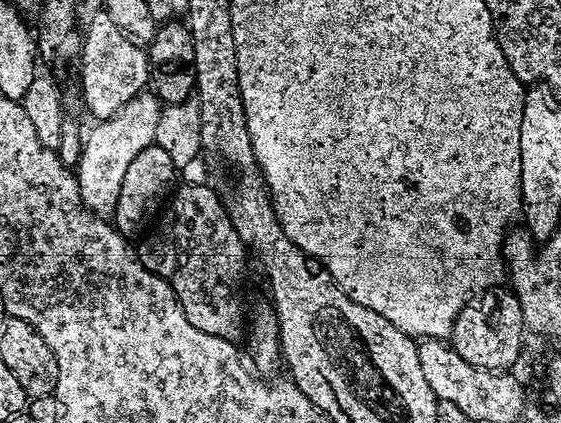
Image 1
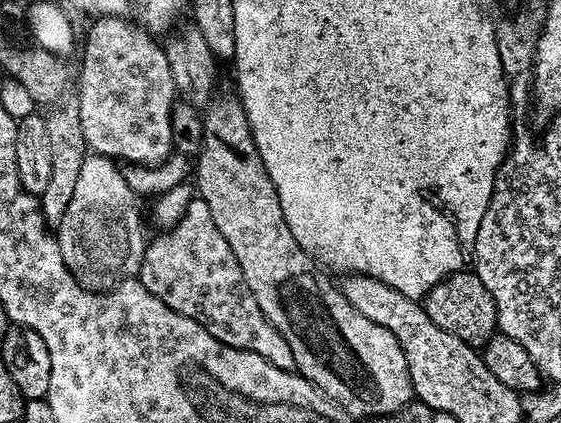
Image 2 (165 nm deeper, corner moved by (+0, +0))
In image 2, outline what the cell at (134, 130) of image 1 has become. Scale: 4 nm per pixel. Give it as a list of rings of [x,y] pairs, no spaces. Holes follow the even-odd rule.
[[[95,154],[85,158],[82,170],[78,174],[74,195],[70,197],[70,206],[66,206],[64,216],[54,232],[58,246],[62,250],[62,260],[66,262],[70,274],[74,274],[74,278],[83,288],[88,288],[92,292],[106,292],[139,273],[146,247],[146,235],[144,236],[144,228],[140,225],[140,208],[136,203],[138,197],[126,184],[121,165],[117,161],[110,159],[109,156]]]

